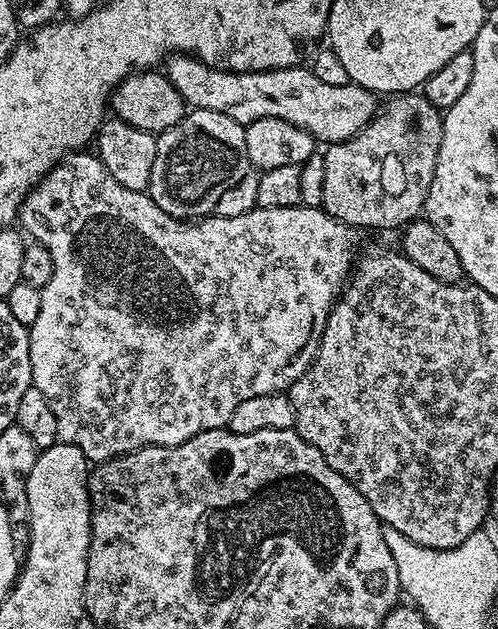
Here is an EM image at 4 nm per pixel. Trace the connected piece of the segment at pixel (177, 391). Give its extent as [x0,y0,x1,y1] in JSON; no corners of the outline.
[19,152,358,464]

